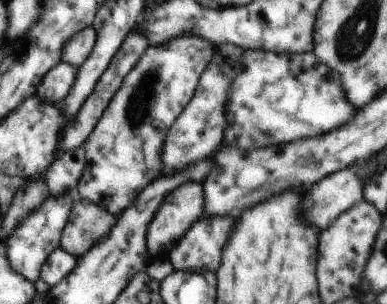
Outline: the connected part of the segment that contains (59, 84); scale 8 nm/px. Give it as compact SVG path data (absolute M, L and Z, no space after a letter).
M60 62L43 77L35 95L49 104L62 103L74 83L76 74L75 66Z

